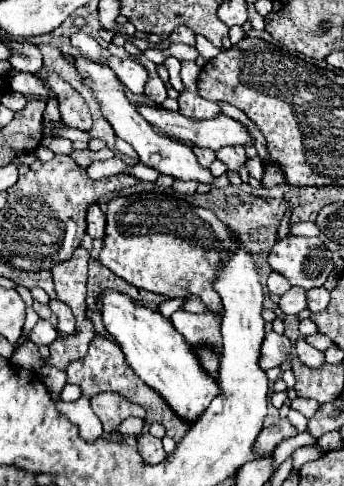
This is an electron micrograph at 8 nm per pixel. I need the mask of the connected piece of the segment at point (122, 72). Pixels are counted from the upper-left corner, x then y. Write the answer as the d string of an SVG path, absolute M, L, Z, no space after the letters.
M106 57L106 65L118 75L118 79L132 91L132 93L142 93L144 85L148 81L148 71L146 67L132 57Z

